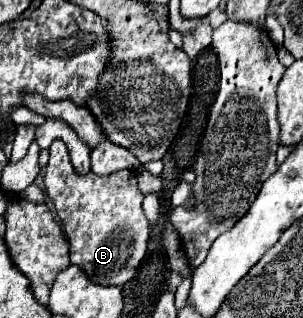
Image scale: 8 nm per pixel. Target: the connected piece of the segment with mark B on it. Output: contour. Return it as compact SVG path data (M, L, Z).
M54 140L50 146L48 166L44 168L44 186L62 220L70 244L70 262L78 266L94 284L126 284L140 266L150 238L142 210L144 194L138 190L136 172L120 170L108 176L88 172L78 176L70 164L68 152L64 150L64 142Z

